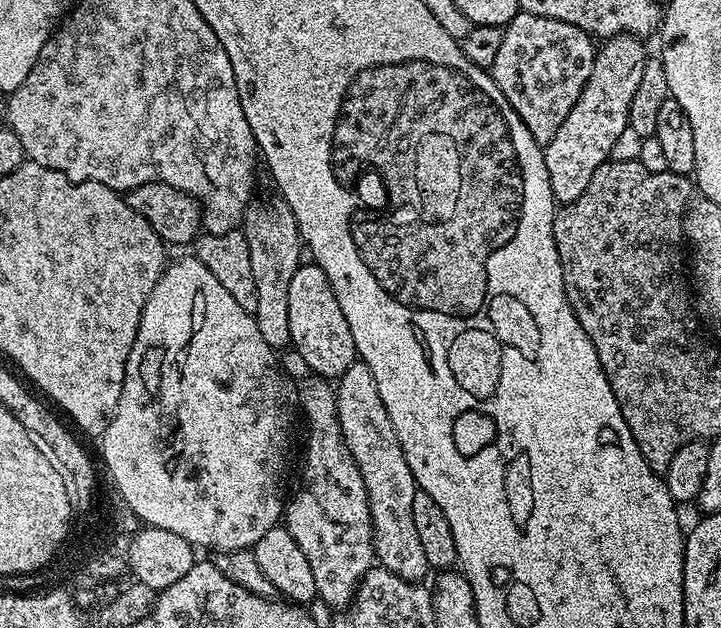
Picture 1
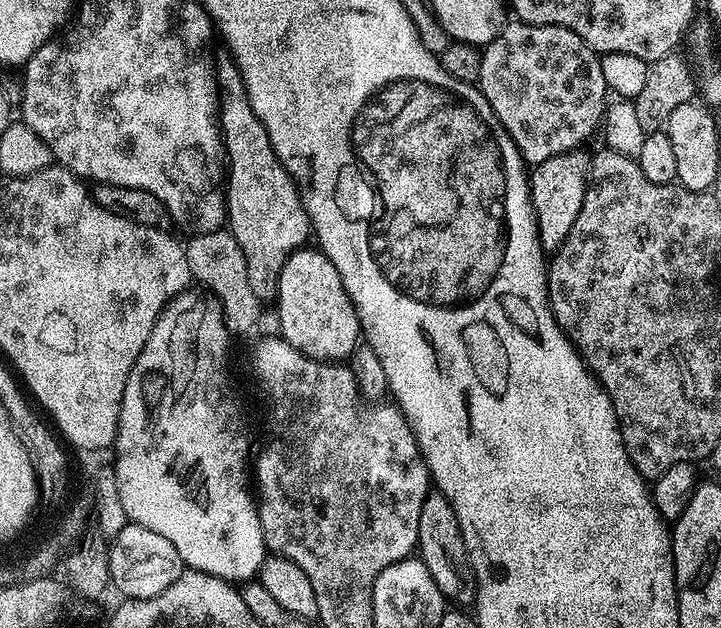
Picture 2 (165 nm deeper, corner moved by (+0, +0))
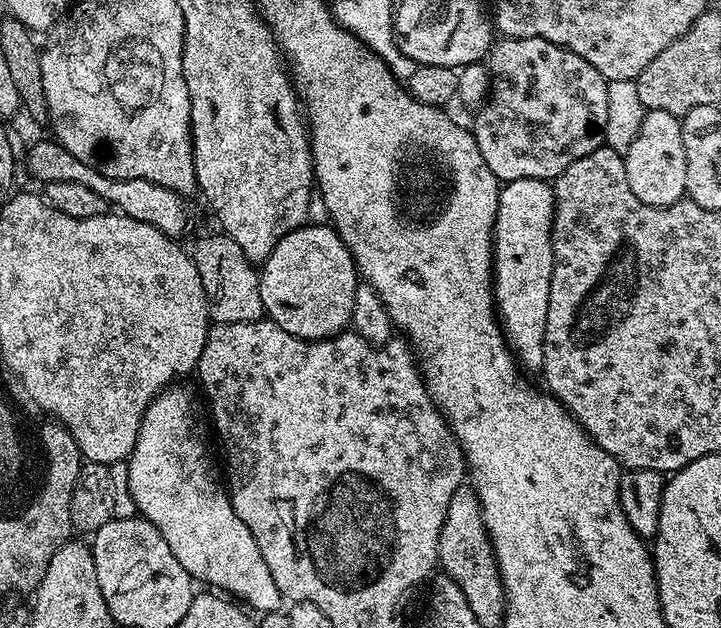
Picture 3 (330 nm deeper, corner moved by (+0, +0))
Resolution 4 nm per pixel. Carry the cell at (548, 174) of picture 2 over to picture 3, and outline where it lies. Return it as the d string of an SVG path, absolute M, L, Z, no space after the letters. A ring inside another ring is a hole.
M518 178L501 187L496 211L496 224L492 227L492 259L494 261L494 299L498 319L504 335L519 363L525 369L544 367L544 339L546 338L546 310L550 306L550 278L554 274L552 249L552 219L556 209L553 185L538 178Z

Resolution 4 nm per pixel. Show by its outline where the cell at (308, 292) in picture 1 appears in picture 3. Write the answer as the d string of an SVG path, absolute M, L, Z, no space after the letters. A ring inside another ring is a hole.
M305 223L303 228L296 228L286 234L286 238L282 238L278 246L274 246L270 258L266 258L259 269L260 293L267 319L282 326L286 334L294 334L303 340L328 340L331 336L340 335L352 323L358 273L350 250L342 242L336 229L312 223Z

